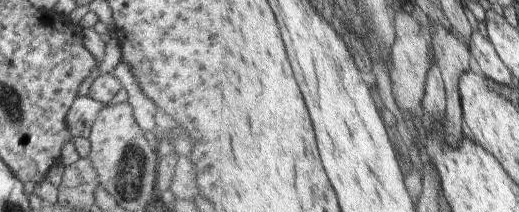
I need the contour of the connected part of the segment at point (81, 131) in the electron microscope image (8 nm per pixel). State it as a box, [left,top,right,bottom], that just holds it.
[66,95,103,140]

